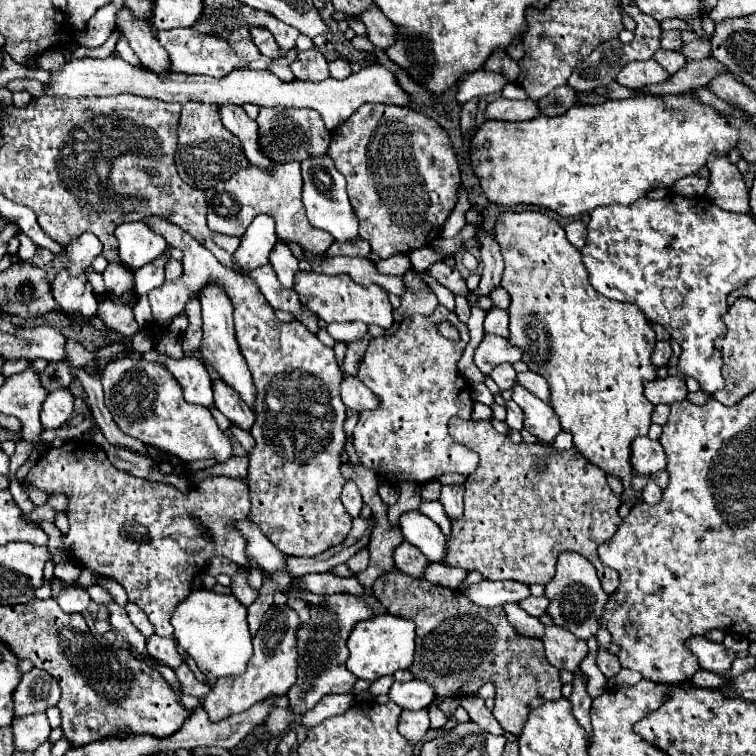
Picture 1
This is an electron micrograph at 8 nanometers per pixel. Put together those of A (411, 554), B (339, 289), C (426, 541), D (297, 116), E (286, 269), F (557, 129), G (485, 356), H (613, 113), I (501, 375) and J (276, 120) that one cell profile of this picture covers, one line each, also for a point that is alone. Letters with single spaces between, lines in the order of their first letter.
A
B
C
D J
E
F H
G
I

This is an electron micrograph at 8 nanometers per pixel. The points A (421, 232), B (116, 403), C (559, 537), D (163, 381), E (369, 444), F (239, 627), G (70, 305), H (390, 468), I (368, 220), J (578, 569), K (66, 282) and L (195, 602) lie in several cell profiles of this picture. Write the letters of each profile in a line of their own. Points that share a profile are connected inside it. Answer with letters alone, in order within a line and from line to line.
A I
B D
C
E H
F L
G K
J

